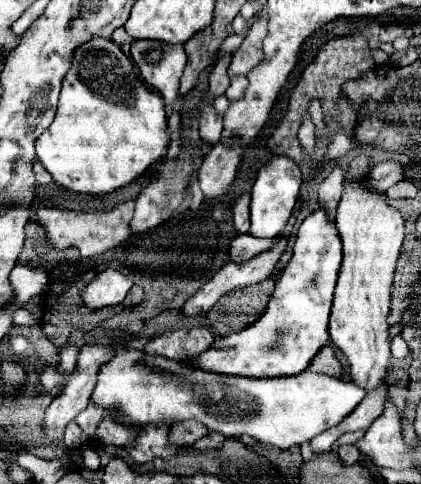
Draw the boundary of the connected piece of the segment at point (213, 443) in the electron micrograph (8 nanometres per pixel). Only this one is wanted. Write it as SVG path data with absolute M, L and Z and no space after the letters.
M213 432L213 434L209 434L207 438L201 438L199 442L195 442L193 446L195 446L197 450L217 450L217 448L223 446L223 440L225 440L225 436Z

